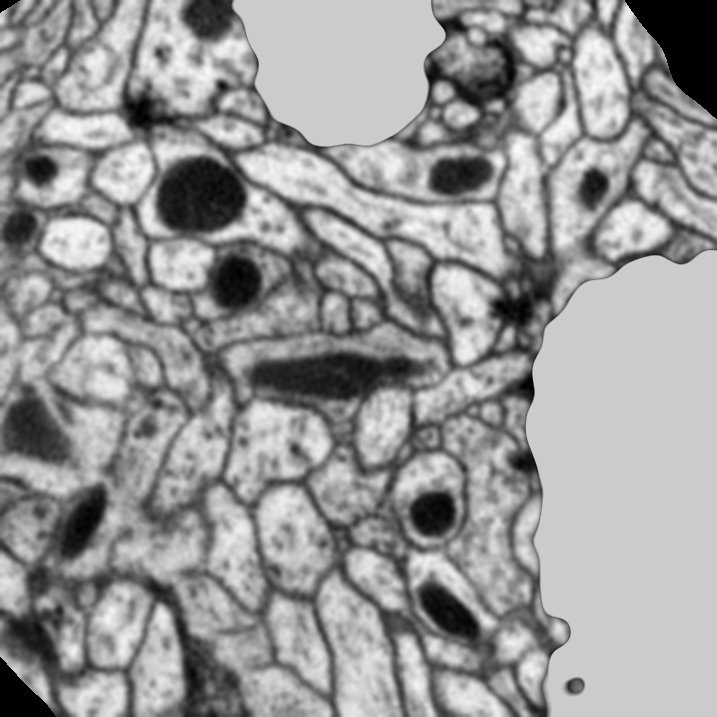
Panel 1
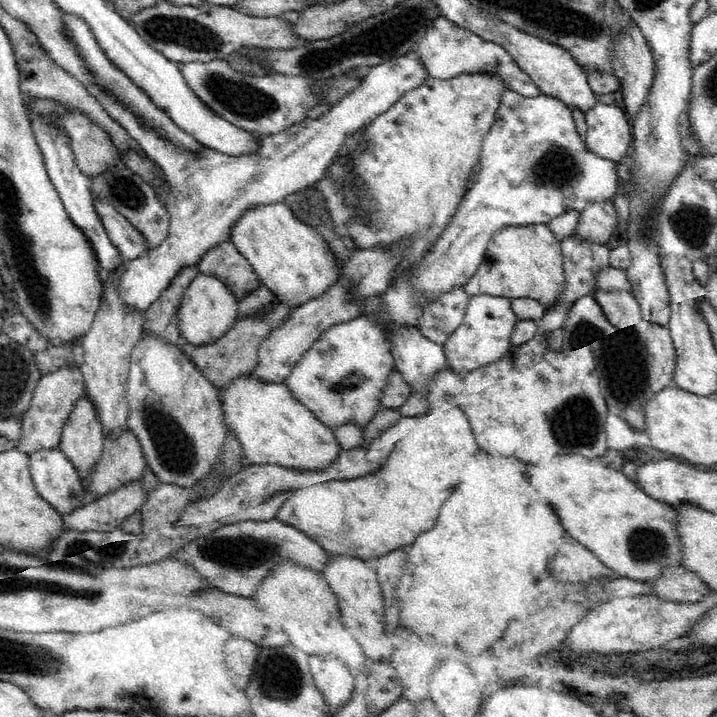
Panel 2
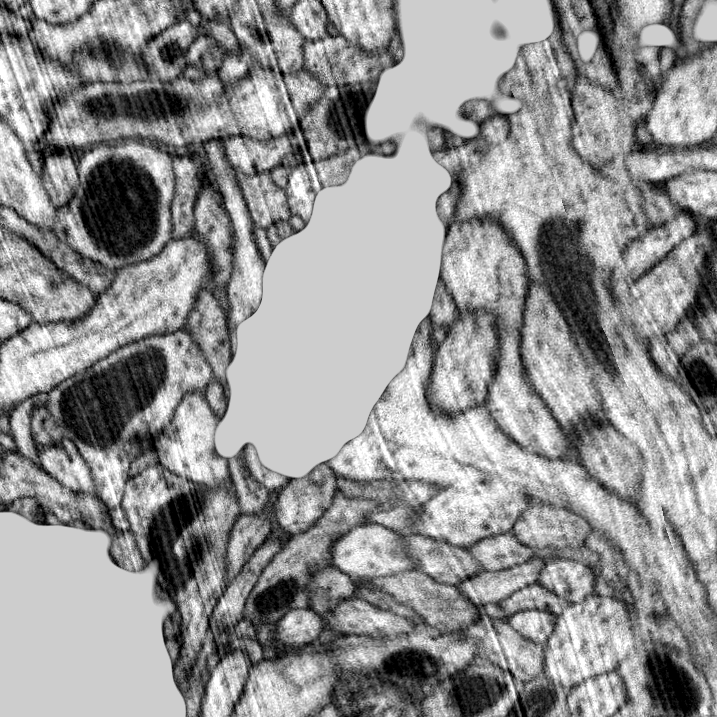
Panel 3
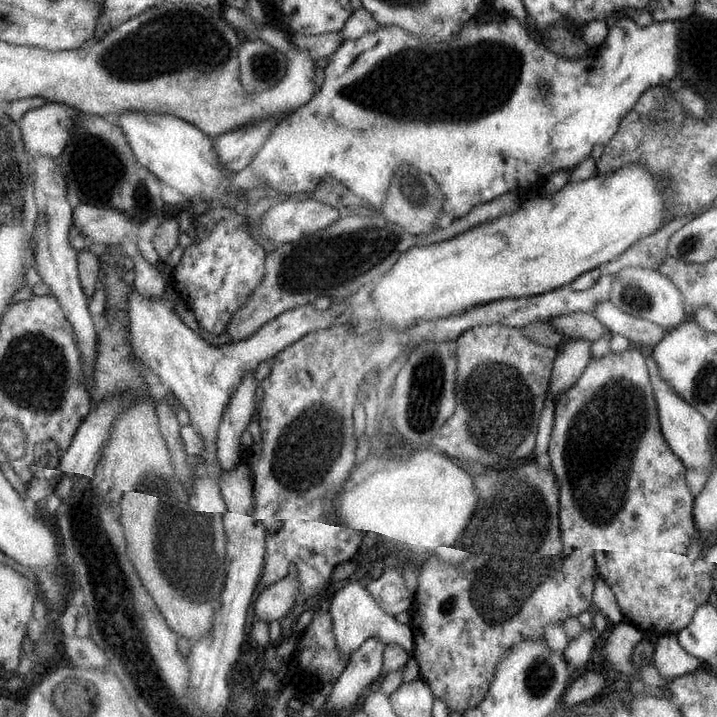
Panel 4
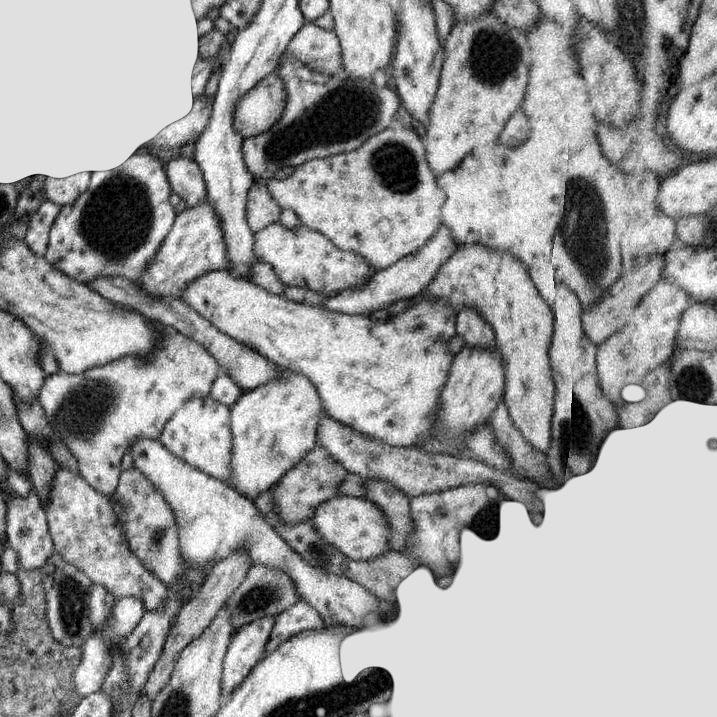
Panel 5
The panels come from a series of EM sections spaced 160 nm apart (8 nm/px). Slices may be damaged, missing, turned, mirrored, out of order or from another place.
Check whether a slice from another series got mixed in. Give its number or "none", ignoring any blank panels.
4

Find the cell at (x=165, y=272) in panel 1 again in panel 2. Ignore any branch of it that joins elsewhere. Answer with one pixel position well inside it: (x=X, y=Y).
(x=207, y=310)

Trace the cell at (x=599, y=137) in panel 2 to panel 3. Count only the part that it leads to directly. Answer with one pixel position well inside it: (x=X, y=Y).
(x=60, y=177)

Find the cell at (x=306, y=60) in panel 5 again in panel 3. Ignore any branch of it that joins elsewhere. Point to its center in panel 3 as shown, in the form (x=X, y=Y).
(x=335, y=62)

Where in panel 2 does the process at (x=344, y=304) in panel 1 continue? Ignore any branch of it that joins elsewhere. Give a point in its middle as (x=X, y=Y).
(x=224, y=262)

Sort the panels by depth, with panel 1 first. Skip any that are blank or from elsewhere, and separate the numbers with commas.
1, 3, 5, 2

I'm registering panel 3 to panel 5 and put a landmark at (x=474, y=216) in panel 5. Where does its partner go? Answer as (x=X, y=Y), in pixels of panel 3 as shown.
(x=454, y=219)

